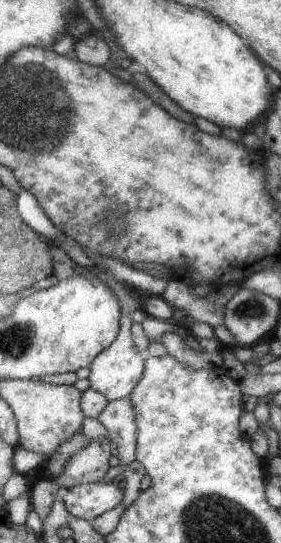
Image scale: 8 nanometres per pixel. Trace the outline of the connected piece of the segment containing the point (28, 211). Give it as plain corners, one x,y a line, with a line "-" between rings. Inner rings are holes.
22,188
17,195
17,207
22,219
24,219
38,235
41,235
51,244
65,235
62,231
58,231
54,223
48,219
48,215
44,213
44,209
42,209
42,206
38,203
34,195
24,188

